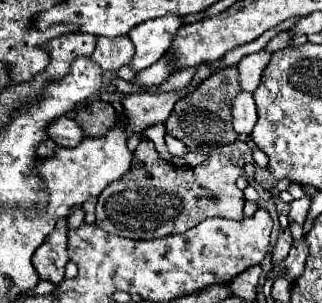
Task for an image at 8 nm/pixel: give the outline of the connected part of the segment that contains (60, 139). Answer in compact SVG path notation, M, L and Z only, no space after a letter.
M59 117L55 123L51 123L49 137L61 147L77 147L85 139L85 133L77 121L69 117Z

